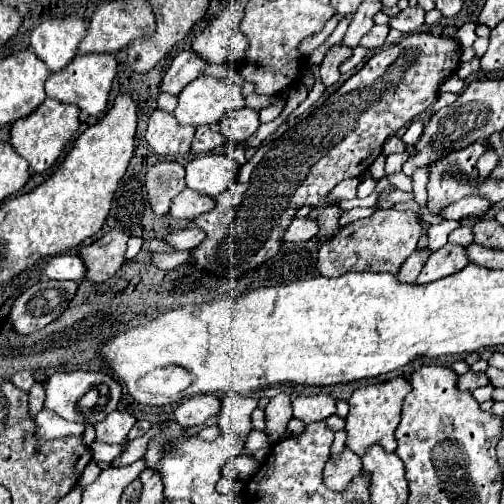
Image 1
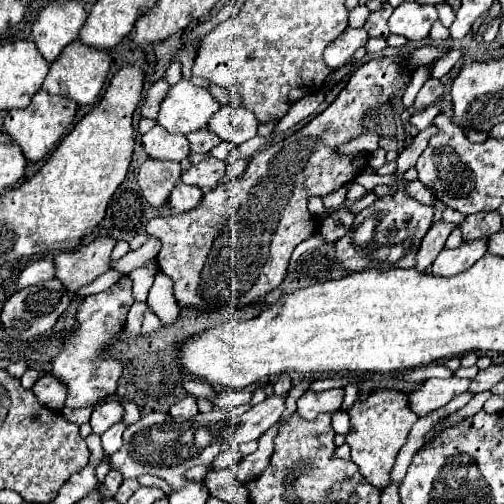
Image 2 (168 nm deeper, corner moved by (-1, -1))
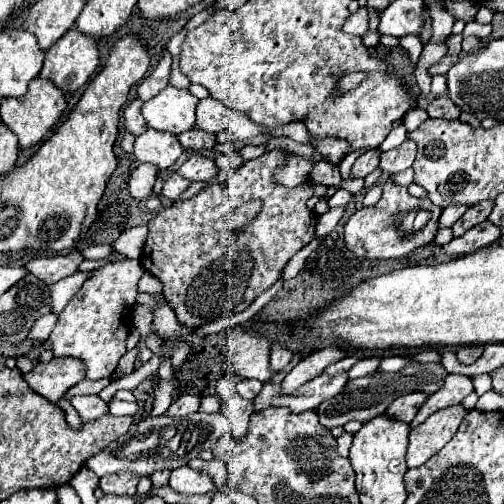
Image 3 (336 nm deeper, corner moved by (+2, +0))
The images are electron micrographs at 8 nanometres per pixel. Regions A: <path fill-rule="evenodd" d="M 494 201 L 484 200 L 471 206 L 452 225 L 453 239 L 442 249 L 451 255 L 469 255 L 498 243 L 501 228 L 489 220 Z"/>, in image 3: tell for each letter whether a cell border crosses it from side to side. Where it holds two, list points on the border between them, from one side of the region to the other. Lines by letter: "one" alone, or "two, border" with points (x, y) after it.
A: two, border (488, 219), (473, 225), (465, 233), (454, 237)

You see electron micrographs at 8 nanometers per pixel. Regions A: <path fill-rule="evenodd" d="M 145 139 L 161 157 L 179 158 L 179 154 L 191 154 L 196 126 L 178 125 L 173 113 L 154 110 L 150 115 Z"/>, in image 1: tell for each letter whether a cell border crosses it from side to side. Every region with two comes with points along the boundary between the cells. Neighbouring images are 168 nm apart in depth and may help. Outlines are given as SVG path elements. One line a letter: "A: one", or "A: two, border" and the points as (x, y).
A: one

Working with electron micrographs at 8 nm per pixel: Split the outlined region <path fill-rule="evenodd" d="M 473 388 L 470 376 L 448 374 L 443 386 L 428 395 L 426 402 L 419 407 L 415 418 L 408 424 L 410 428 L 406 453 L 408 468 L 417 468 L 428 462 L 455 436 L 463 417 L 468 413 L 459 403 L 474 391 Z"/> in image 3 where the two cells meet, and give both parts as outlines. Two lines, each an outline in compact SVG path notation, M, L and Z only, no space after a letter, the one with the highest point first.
M448 374L443 382L443 386L439 390L436 390L436 392L433 392L433 394L428 395L426 402L419 407L417 415L408 424L409 428L416 428L438 410L459 405L463 398L474 391L473 388L470 376Z
M462 405L438 410L425 422L410 429L406 463L408 468L417 468L438 454L455 436L467 410Z

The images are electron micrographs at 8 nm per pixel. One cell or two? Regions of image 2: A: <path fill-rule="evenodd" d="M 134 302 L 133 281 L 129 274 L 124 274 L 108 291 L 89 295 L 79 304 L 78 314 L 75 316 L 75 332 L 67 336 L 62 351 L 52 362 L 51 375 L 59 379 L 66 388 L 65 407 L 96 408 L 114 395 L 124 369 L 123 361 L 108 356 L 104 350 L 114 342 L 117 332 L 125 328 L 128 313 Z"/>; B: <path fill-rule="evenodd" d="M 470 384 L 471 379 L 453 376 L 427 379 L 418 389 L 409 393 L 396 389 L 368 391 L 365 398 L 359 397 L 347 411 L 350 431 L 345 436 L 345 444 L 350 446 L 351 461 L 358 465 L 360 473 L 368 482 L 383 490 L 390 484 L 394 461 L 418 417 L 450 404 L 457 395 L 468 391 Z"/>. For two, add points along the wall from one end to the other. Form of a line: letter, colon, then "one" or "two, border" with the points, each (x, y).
A: one
B: two, border (408, 393), (407, 401), (409, 406), (419, 416)

